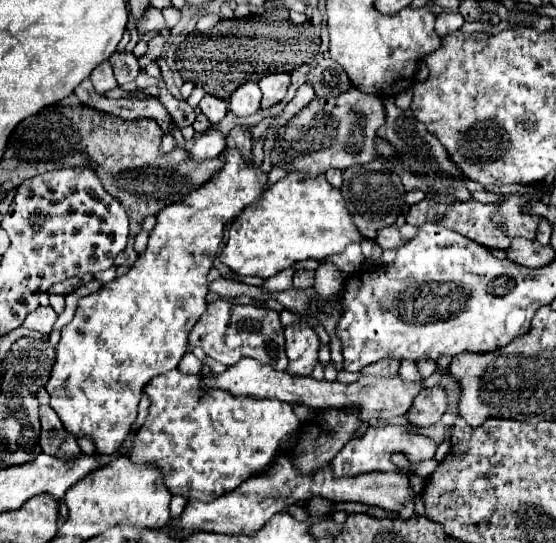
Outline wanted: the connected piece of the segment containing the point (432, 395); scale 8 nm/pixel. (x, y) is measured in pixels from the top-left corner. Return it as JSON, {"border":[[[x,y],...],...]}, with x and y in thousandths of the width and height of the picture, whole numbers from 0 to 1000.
{"border":[[[779,711],[746,729],[728,770],[732,770],[732,781],[743,781],[750,788],[768,788],[768,785],[779,785],[790,777],[800,751],[804,751],[800,718],[790,711]]]}

